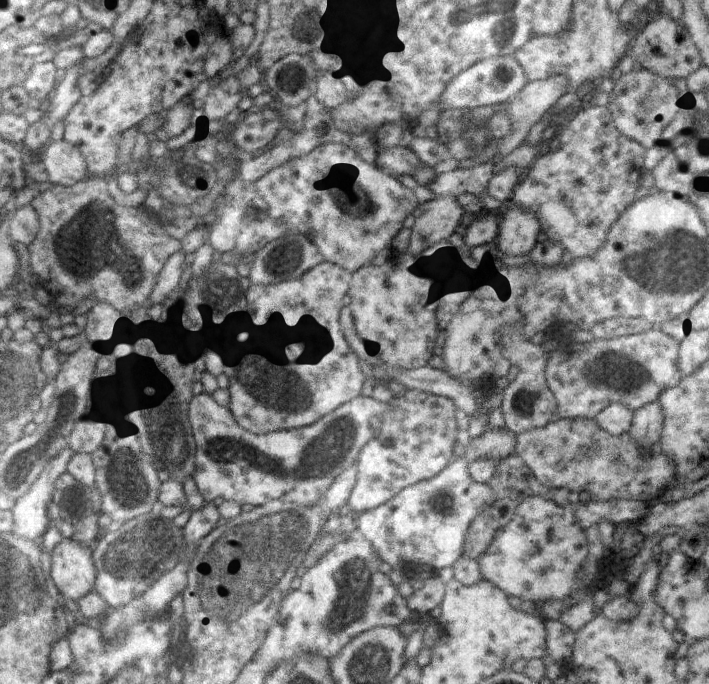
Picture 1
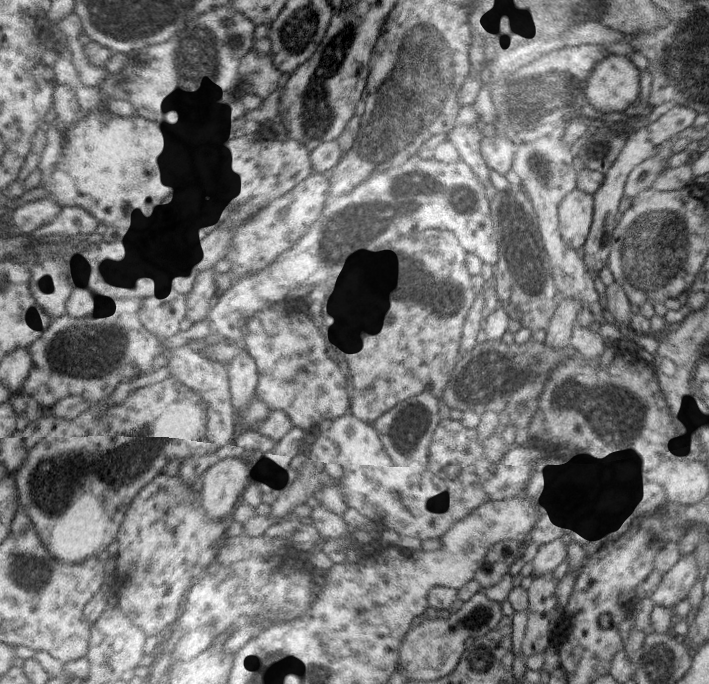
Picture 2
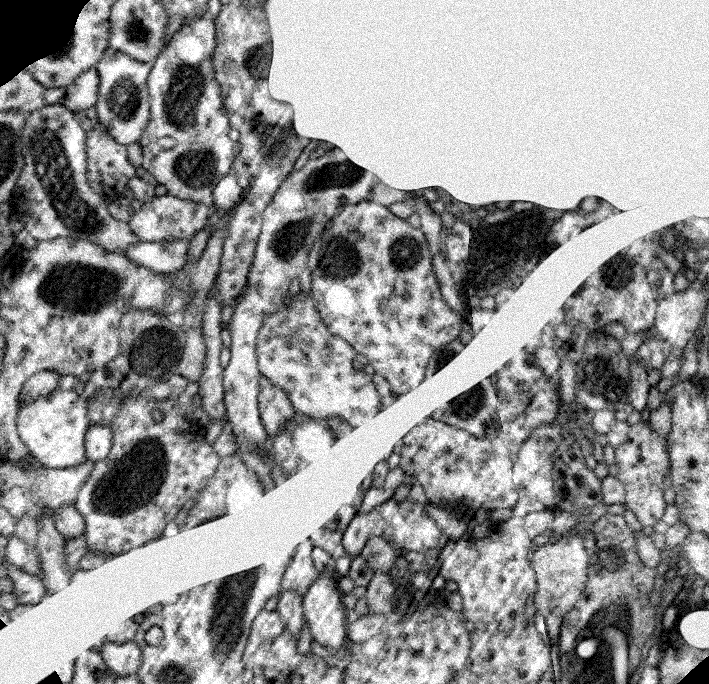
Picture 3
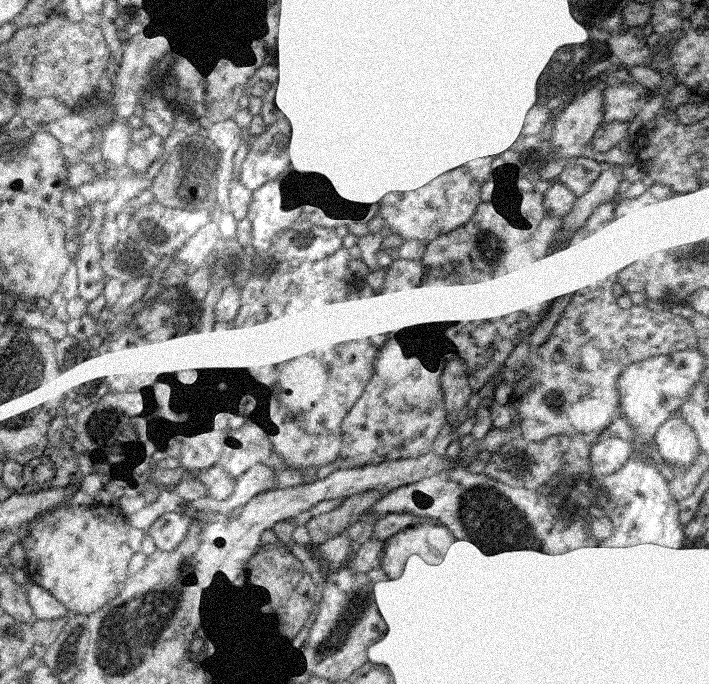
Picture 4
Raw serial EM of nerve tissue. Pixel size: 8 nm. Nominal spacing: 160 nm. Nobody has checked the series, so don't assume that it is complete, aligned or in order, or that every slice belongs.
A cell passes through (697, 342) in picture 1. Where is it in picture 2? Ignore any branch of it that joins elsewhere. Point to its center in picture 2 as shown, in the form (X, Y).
(12, 370)

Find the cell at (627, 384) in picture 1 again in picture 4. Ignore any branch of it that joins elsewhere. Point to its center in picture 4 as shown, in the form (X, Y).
(568, 386)

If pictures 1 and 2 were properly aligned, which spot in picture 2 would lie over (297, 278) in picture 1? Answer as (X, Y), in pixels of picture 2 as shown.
(398, 403)

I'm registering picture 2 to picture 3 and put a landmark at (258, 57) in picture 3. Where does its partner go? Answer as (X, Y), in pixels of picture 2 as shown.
(411, 38)

